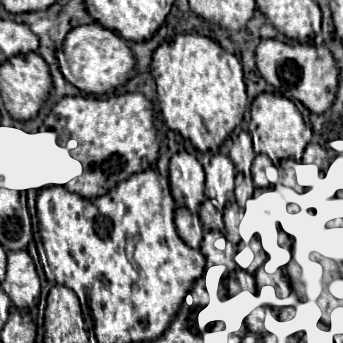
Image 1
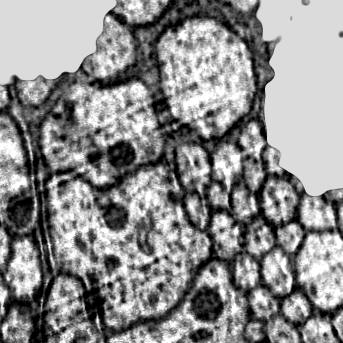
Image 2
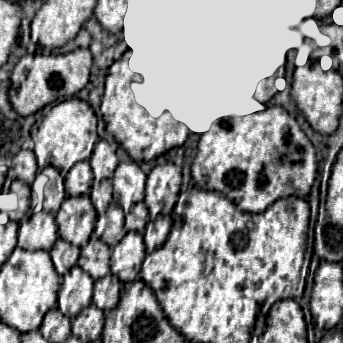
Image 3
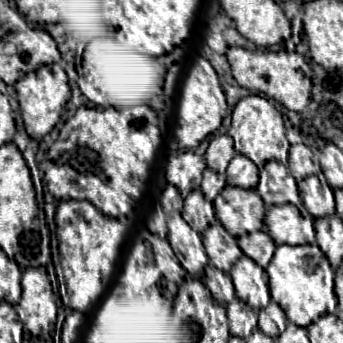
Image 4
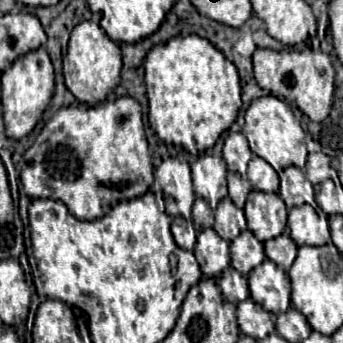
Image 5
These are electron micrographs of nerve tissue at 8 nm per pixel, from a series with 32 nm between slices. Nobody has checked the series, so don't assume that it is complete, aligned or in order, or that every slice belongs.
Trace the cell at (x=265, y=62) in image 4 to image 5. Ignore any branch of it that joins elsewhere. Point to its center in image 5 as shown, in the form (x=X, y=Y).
(x=307, y=77)

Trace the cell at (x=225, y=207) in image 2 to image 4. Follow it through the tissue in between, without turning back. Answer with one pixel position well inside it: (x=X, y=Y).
(x=172, y=201)

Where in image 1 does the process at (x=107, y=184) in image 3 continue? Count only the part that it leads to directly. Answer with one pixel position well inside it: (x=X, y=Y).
(x=242, y=184)

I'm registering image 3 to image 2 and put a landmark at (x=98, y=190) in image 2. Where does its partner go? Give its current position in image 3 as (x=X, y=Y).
(x=256, y=215)

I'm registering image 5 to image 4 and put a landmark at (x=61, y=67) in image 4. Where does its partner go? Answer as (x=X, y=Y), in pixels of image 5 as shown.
(x=47, y=54)

